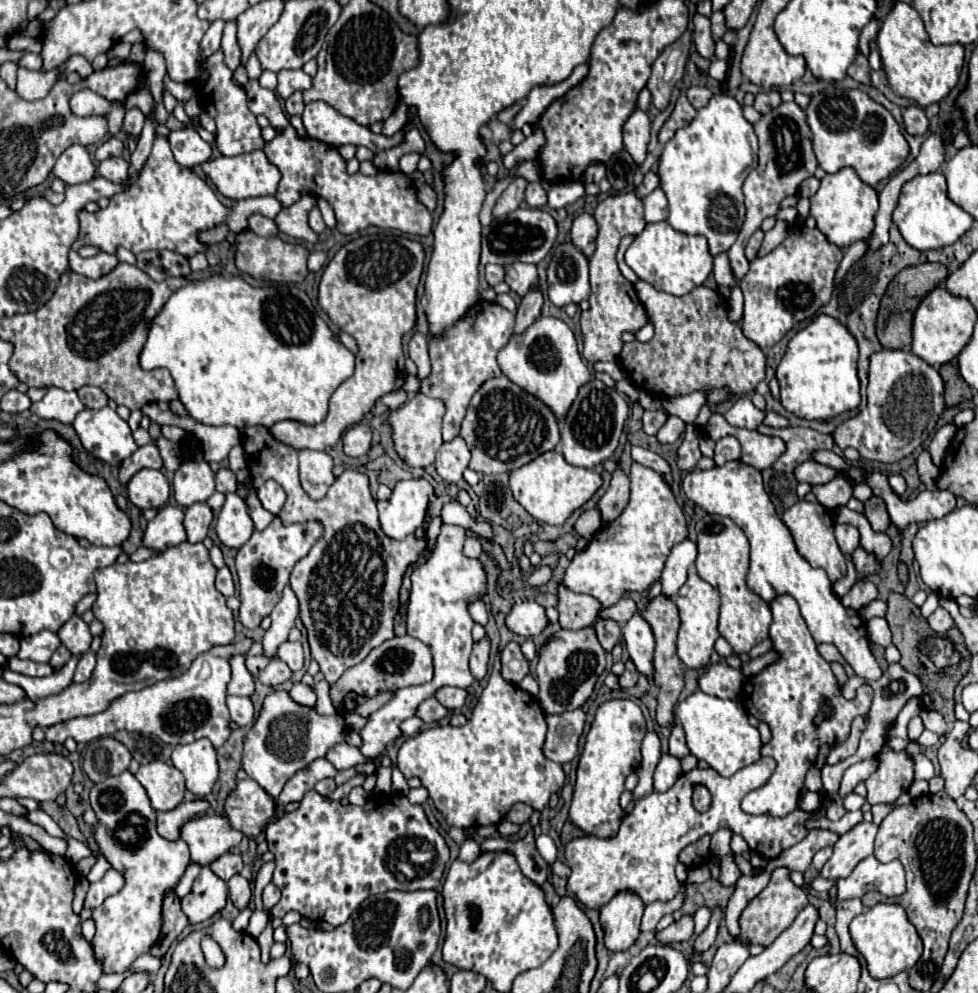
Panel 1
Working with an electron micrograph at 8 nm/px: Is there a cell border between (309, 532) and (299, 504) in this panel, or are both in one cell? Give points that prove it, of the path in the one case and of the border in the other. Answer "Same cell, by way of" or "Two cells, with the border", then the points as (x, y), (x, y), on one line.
Two cells, with the border (279, 515), (284, 524), (318, 521), (324, 529), (323, 536), (311, 547), (309, 554), (295, 563), (289, 584)

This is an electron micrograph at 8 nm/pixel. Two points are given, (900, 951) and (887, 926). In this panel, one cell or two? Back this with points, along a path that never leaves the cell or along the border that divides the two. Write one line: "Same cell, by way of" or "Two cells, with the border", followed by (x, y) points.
Same cell, by way of (892, 939)

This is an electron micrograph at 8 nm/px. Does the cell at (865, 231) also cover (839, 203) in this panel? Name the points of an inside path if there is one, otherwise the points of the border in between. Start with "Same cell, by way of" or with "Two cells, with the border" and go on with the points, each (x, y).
Same cell, by way of (865, 229)

